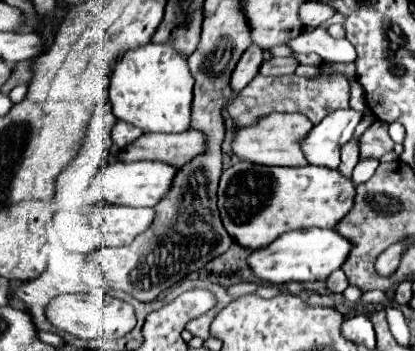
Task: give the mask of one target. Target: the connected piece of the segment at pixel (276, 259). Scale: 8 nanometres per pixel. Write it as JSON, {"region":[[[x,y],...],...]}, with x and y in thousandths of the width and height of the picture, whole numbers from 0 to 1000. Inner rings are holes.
{"region":[[[723,652],[723,658],[694,658],[680,675],[670,675],[655,698],[631,704],[612,715],[598,732],[598,749],[607,772],[631,801],[655,801],[665,812],[694,806],[694,801],[786,801],[800,772],[824,761],[824,749],[839,738],[853,698],[824,675],[810,652]]]}

